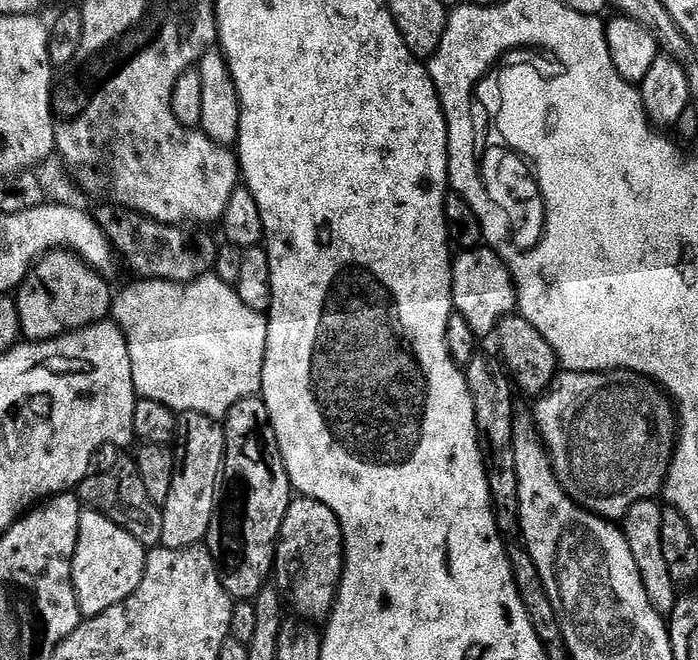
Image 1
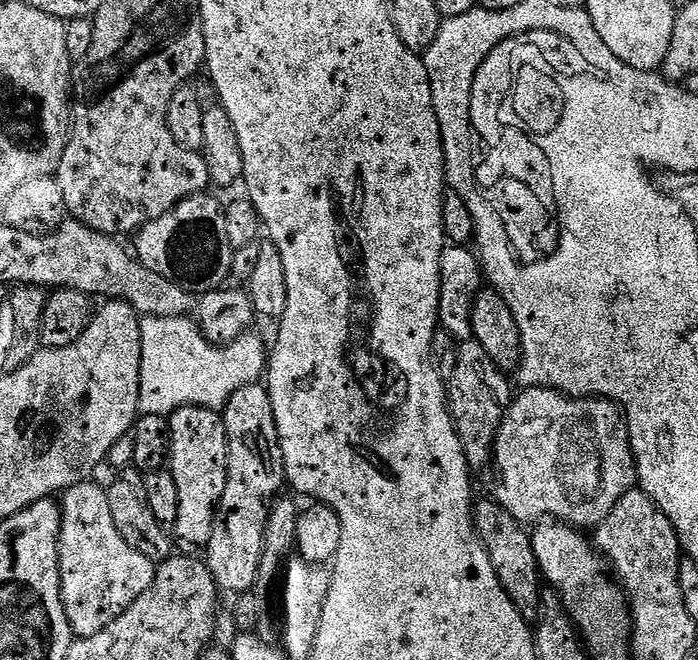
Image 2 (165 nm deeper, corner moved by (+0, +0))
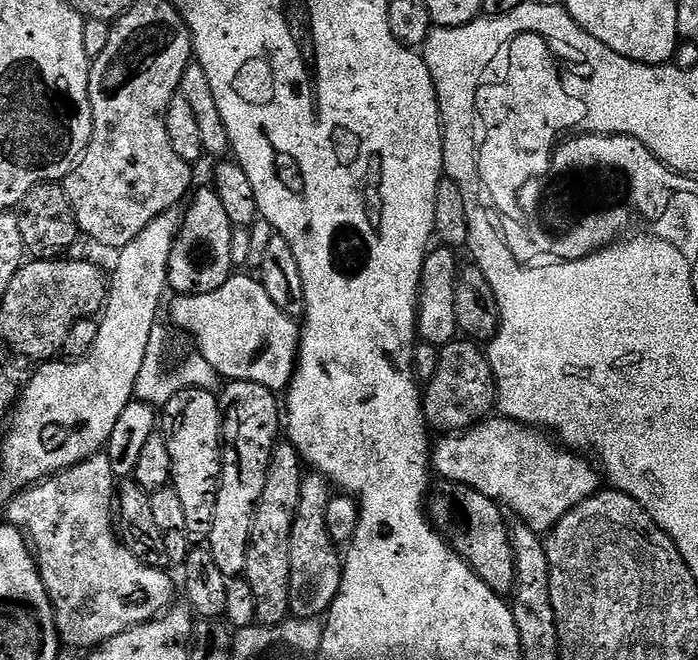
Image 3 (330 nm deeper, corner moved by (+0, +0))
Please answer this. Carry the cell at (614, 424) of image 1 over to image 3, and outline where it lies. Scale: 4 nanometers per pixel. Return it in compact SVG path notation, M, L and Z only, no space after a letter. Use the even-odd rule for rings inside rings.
M485 418L463 432L444 434L439 437L440 440L435 441L432 449L432 466L435 475L441 481L470 486L486 494L486 498L499 502L511 515L513 512L519 523L541 534L551 532L552 527L566 513L574 510L574 506L586 502L586 498L601 491L602 476L591 459L558 446L557 441L547 431L535 426L519 424L517 420L507 418L492 419Z

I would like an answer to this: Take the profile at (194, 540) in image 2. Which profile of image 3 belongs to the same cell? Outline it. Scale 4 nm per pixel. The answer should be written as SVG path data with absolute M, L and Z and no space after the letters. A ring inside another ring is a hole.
M184 388L181 392L175 392L170 398L170 402L163 405L162 434L166 438L166 447L170 450L170 462L172 463L171 486L176 488L179 501L182 502L183 517L186 518L186 531L192 542L208 541L210 530L214 530L216 495L221 485L223 431L222 404L215 391L206 388Z

